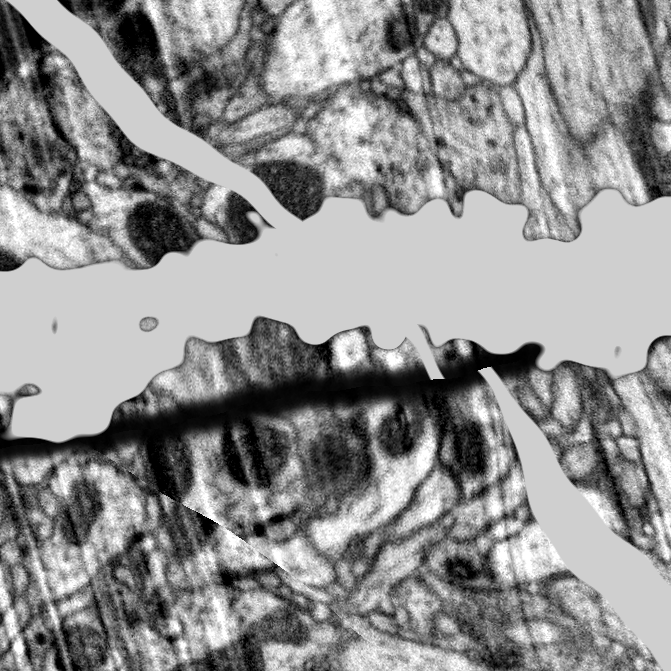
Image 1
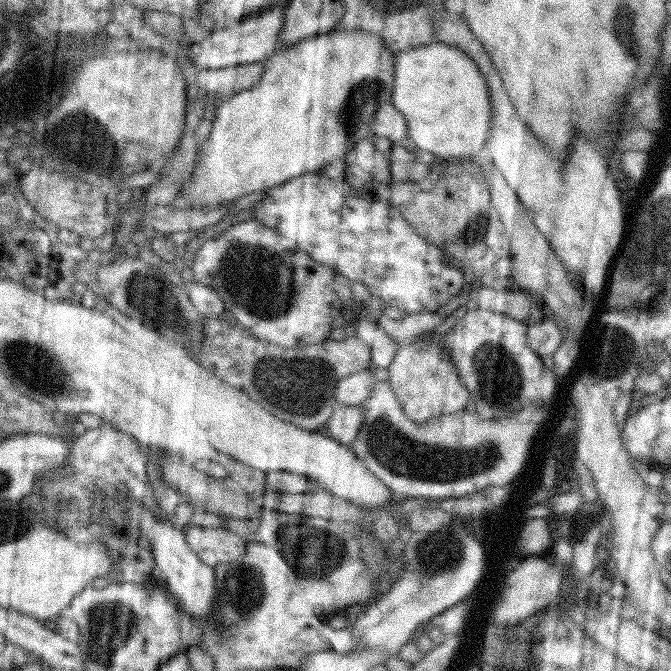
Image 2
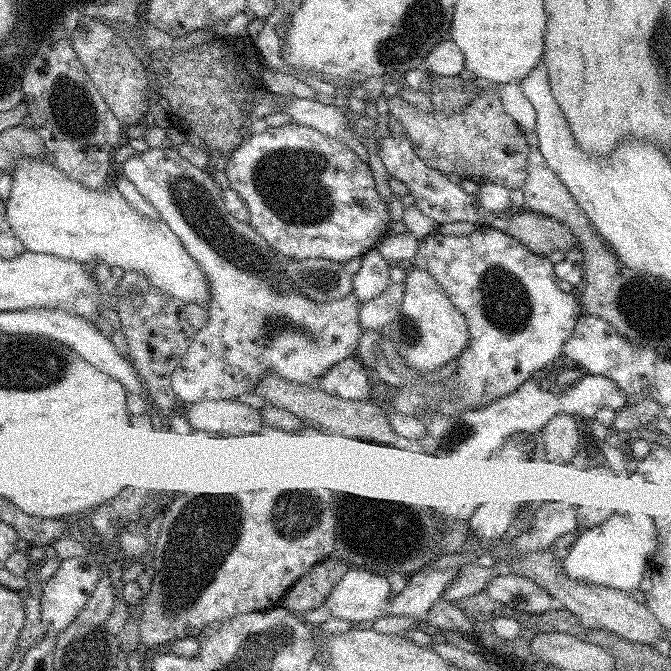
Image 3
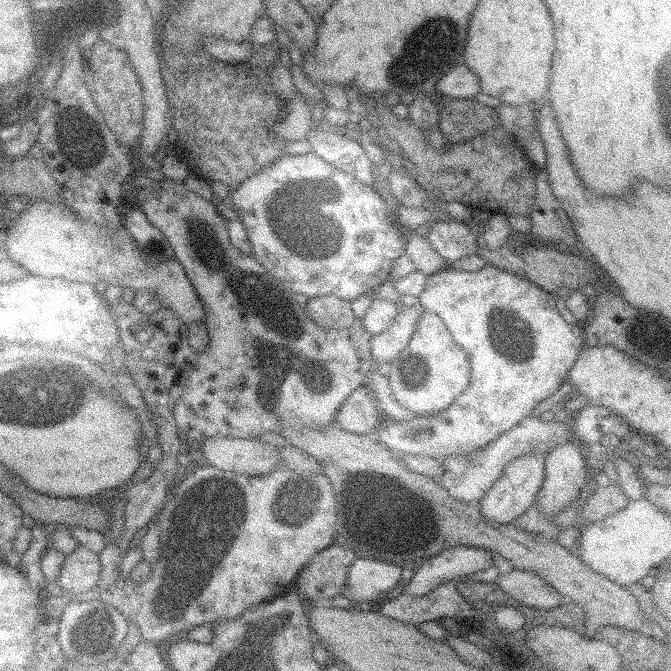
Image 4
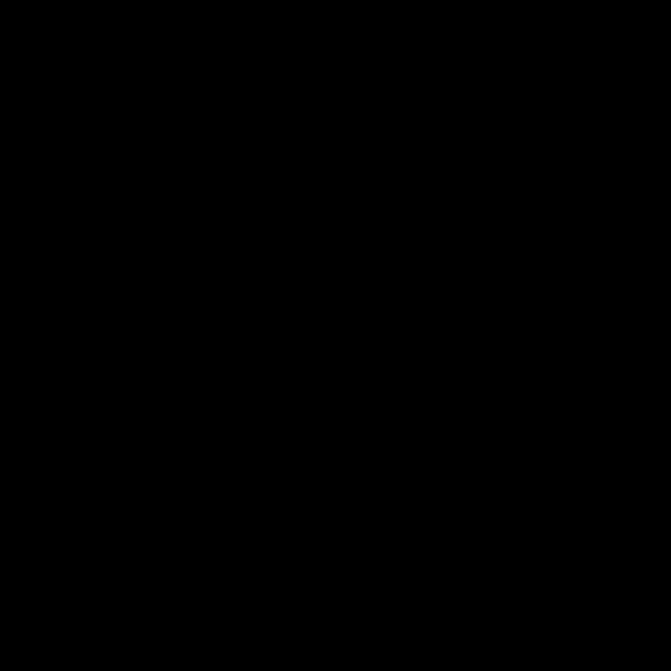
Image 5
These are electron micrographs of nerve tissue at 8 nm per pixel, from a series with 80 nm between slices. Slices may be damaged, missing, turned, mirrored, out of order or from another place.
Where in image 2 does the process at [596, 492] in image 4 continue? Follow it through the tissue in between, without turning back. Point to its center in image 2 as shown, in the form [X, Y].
[533, 537]

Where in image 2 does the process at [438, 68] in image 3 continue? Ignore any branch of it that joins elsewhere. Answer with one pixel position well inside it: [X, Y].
[387, 122]

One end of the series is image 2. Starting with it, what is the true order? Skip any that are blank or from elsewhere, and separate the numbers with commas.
2, 1, 3, 4

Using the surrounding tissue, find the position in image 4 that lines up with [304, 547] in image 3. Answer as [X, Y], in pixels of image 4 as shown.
[308, 532]

